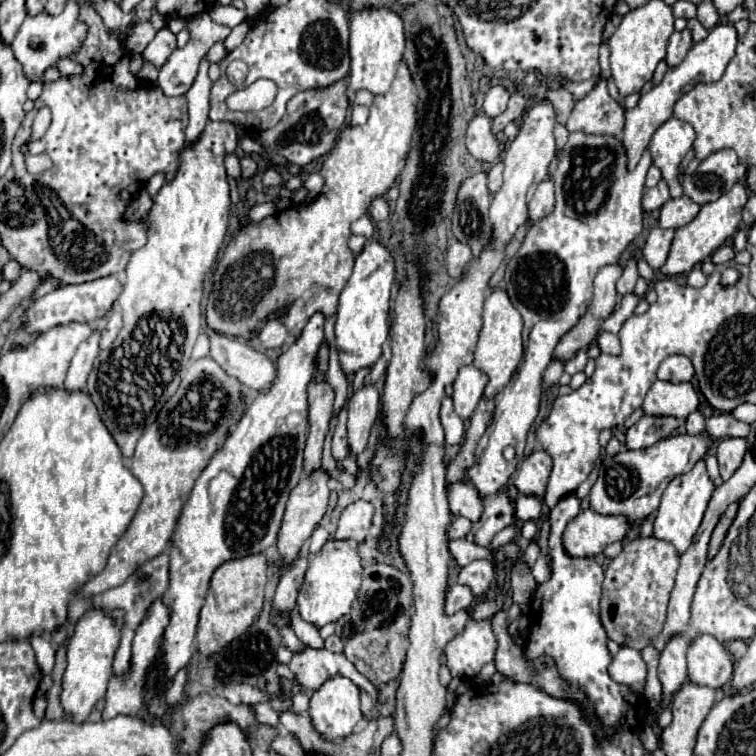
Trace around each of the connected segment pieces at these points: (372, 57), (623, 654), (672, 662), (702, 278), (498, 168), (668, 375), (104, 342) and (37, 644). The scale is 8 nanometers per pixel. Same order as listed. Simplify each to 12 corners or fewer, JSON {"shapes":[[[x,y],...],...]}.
{"shapes":[[[347,13],[349,90],[385,94],[405,50],[403,20]],[[623,646],[609,676],[643,694],[647,666],[639,650]],[[673,636],[659,660],[663,694],[687,682],[687,638]],[[699,266],[687,274],[687,284],[701,288],[707,282],[707,276]],[[503,162],[489,166],[489,190],[497,192],[503,182]],[[667,356],[657,378],[673,384],[693,378],[687,356]],[[113,312],[101,332],[101,348],[107,348],[121,330],[121,314]],[[31,636],[41,672],[51,674],[55,648],[49,636]]]}

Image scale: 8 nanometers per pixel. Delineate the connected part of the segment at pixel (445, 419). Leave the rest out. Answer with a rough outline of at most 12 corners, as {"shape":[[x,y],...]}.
{"shape":[[443,398],[439,412],[445,444],[461,444],[465,424]]}

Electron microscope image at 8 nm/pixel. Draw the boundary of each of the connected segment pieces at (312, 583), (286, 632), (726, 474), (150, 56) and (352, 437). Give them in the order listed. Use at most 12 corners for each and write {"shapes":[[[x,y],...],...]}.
{"shapes":[[[327,540],[309,558],[299,614],[321,628],[351,610],[361,558]],[[281,626],[283,644],[299,654],[305,650],[303,642],[289,626]],[[725,438],[717,446],[721,478],[729,480],[745,456],[743,438]],[[165,26],[145,48],[143,58],[157,68],[167,62],[177,38]],[[363,386],[347,402],[349,456],[363,452],[379,416],[379,392]]]}

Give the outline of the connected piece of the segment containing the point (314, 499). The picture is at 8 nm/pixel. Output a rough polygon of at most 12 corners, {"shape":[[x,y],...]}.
{"shape":[[323,470],[301,476],[277,536],[281,568],[297,558],[329,500]]}

